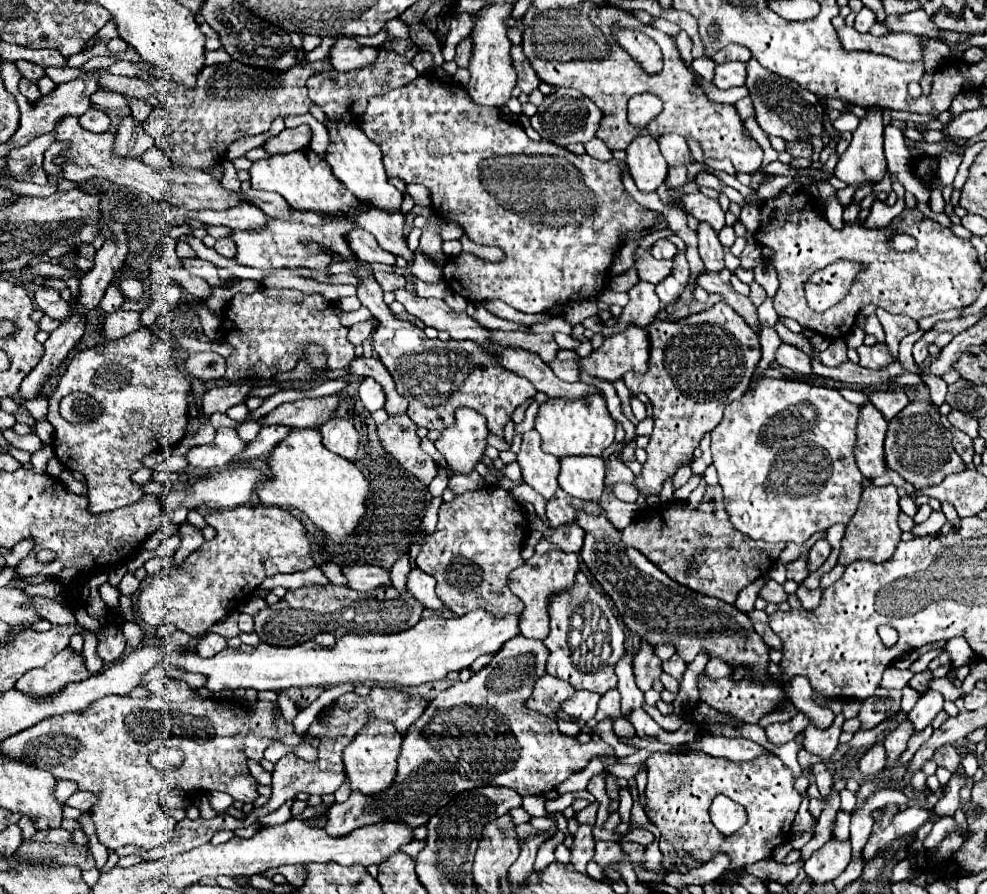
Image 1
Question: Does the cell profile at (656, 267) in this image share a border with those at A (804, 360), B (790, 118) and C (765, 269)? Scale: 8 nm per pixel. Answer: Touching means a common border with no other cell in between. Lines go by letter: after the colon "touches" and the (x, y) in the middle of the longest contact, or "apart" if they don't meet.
A: apart
B: apart
C: apart

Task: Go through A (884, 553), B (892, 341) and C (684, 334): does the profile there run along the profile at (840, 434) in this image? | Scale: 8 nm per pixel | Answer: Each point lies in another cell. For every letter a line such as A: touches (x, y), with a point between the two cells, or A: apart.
A: touches (857, 507)
B: apart
C: touches (730, 402)

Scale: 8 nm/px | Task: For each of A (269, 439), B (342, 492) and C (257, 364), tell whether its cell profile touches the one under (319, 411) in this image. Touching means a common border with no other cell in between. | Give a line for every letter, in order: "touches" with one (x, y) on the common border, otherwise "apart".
A: touches (278, 424)
B: touches (304, 428)
C: apart

